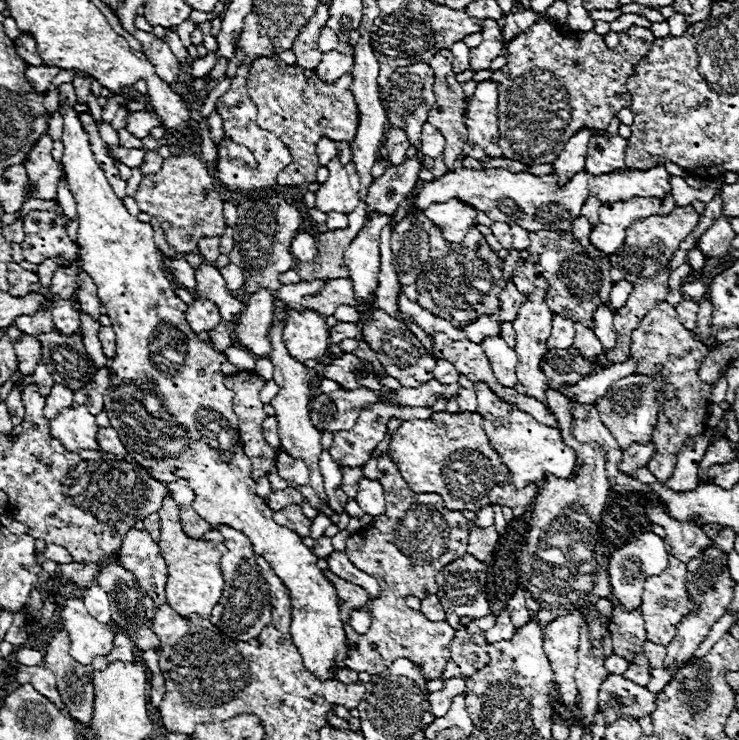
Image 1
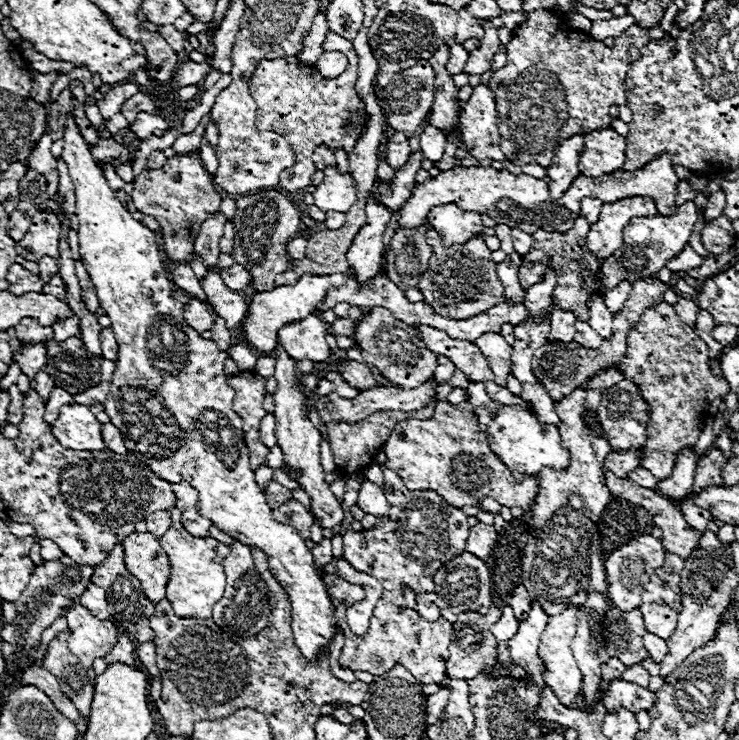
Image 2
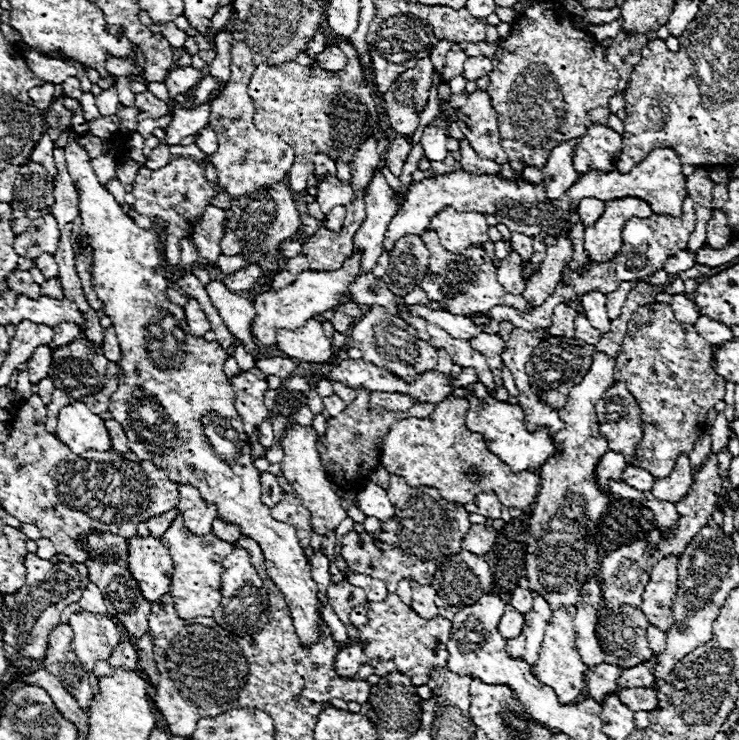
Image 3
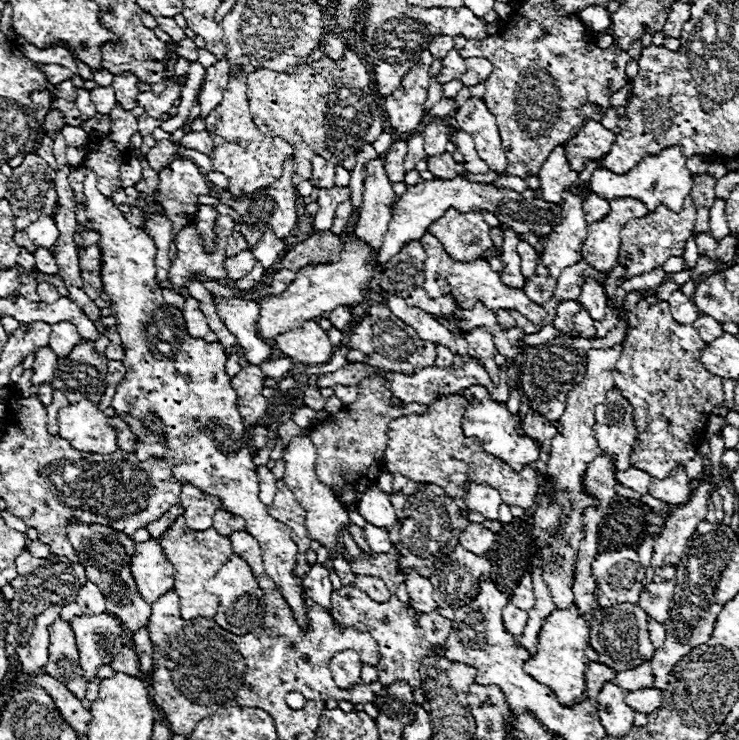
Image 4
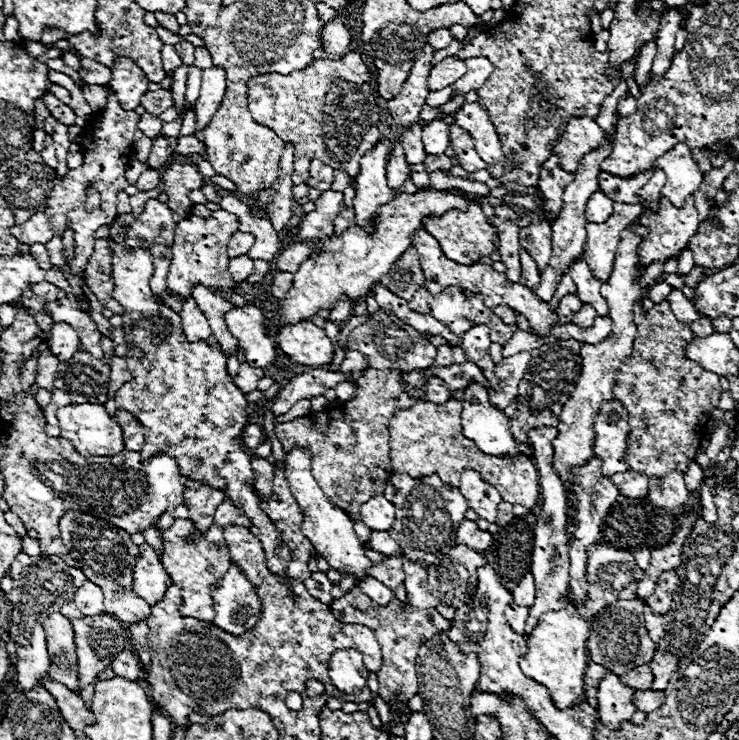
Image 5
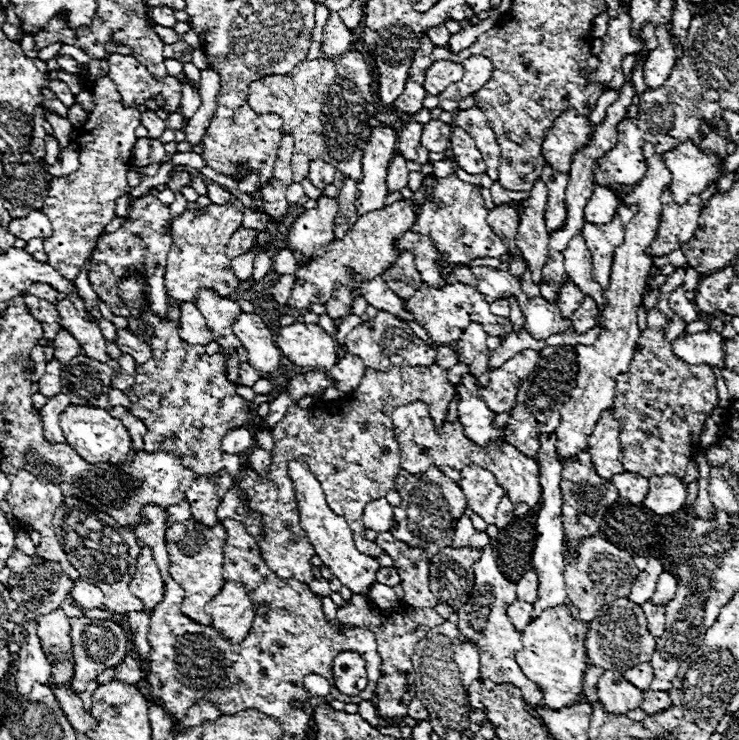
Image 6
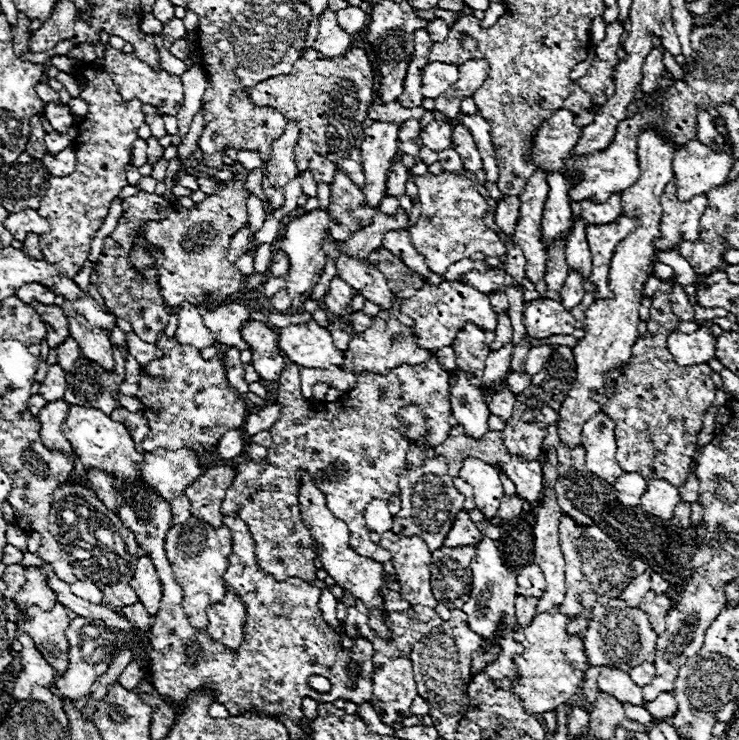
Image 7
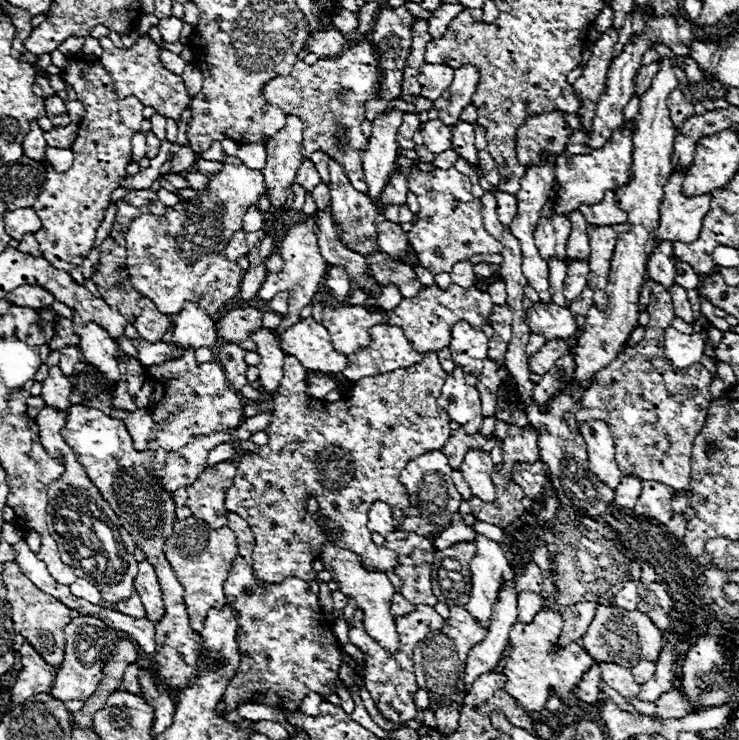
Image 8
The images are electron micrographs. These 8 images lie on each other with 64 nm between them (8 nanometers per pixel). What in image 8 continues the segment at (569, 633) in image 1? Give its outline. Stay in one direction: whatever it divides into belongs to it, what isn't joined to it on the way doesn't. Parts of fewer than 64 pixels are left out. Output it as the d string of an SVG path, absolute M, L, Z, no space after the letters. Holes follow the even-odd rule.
M540 610L532 624L520 624L516 622L508 636L508 646L512 648L510 654L504 660L504 676L508 682L504 684L504 690L518 700L518 704L524 710L540 712L546 706L548 692L554 690L560 700L568 698L576 684L580 682L582 674L588 672L598 662L588 654L586 648L578 644L570 644L570 648L562 648L562 652L554 652L550 656L550 644L560 636L562 632L562 616L556 610Z

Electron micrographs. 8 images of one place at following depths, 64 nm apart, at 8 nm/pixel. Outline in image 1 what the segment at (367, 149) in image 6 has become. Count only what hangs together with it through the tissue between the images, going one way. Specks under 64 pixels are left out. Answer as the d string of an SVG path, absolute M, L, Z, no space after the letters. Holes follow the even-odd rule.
M370 212L368 220L366 220L366 224L362 228L362 232L358 232L358 236L354 238L354 242L346 250L346 268L350 270L350 280L354 284L354 292L362 300L370 298L370 294L378 286L378 272L380 272L380 232L388 224L388 220L390 220L390 216L384 216L384 214L378 214L378 212Z

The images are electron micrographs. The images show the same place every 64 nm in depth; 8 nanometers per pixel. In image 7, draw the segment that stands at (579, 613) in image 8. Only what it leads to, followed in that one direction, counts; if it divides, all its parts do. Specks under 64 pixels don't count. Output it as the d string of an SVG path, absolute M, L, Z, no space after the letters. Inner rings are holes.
M584 610L578 616L570 616L572 622L568 624L568 634L582 634L588 628L588 622L592 618L592 610Z

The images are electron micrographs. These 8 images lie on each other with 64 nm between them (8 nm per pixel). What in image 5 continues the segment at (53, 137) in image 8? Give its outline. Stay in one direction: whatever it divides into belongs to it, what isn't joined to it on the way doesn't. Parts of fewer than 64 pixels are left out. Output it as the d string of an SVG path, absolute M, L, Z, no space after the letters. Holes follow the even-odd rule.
M46 136L46 142L44 142L44 152L40 154L44 158L46 164L50 164L50 168L56 168L58 166L58 160L56 160L56 150L54 150L54 142L52 142L52 136Z

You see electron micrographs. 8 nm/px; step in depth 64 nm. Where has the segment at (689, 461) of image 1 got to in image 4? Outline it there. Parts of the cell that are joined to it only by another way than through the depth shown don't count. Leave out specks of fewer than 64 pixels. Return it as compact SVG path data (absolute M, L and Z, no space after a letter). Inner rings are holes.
M676 468L668 478L664 480L652 480L650 486L650 496L670 504L670 506L680 506L690 500L690 484L684 468Z

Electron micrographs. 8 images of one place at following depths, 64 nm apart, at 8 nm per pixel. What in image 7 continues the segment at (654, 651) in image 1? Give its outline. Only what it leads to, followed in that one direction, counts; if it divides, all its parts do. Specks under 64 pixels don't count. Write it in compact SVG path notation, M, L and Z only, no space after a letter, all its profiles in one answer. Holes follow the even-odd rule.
M648 590L638 608L648 614L650 624L658 634L662 634L666 630L666 612L670 608L670 596L668 594L656 594L654 590Z

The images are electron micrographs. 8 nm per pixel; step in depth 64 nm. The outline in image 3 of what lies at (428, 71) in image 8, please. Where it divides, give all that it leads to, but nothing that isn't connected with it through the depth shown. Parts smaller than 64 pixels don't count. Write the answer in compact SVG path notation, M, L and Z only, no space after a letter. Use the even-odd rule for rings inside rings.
M452 44L450 52L448 52L448 56L446 56L446 64L444 64L444 68L442 68L444 80L452 80L452 78L460 76L460 74L464 72L464 60L466 60L466 58L468 58L468 56L464 54L464 50L458 48L458 44Z

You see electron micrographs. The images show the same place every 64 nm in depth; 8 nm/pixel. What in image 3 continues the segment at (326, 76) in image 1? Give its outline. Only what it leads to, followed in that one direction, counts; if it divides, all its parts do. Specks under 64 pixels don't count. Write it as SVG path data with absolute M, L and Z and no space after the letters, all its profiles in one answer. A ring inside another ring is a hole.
M328 44L324 52L318 54L318 64L326 70L340 70L346 64L346 56L336 44Z

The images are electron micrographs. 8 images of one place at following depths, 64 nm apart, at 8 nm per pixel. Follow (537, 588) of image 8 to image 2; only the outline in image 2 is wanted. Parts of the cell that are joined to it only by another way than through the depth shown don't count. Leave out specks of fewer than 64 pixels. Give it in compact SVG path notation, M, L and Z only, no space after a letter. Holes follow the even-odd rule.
M520 584L514 590L514 594L510 598L510 606L512 606L514 614L518 616L518 620L522 620L522 618L528 616L528 612L530 612L530 596L528 596L528 590L526 590L524 584Z

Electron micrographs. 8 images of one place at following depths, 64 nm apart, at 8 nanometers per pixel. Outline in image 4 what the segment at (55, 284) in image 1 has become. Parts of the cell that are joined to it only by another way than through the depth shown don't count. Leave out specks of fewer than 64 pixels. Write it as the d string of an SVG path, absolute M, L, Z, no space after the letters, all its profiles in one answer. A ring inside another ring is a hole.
M40 282L38 288L36 288L36 292L38 292L38 296L40 296L42 302L54 302L54 300L60 298L58 288L54 284L50 284L50 282Z

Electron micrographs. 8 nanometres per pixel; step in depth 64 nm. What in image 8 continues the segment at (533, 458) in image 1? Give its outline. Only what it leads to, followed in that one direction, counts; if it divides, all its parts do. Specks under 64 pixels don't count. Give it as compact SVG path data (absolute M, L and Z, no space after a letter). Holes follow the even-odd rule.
M460 366L454 368L452 374L446 376L442 386L442 394L438 396L438 406L446 410L450 420L458 422L466 428L466 432L478 432L482 424L480 414L480 396L474 386L468 386L464 380L464 372Z

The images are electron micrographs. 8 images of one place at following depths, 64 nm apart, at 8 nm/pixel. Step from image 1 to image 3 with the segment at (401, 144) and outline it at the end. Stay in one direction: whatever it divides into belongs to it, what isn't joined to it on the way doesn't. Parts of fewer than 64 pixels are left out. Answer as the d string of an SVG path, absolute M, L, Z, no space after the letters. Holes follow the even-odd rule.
M404 136L392 140L390 146L388 146L388 152L386 152L386 156L384 156L384 166L386 166L396 178L402 174L402 166L404 166L404 162L406 162L408 152L410 152L410 140L404 138Z

